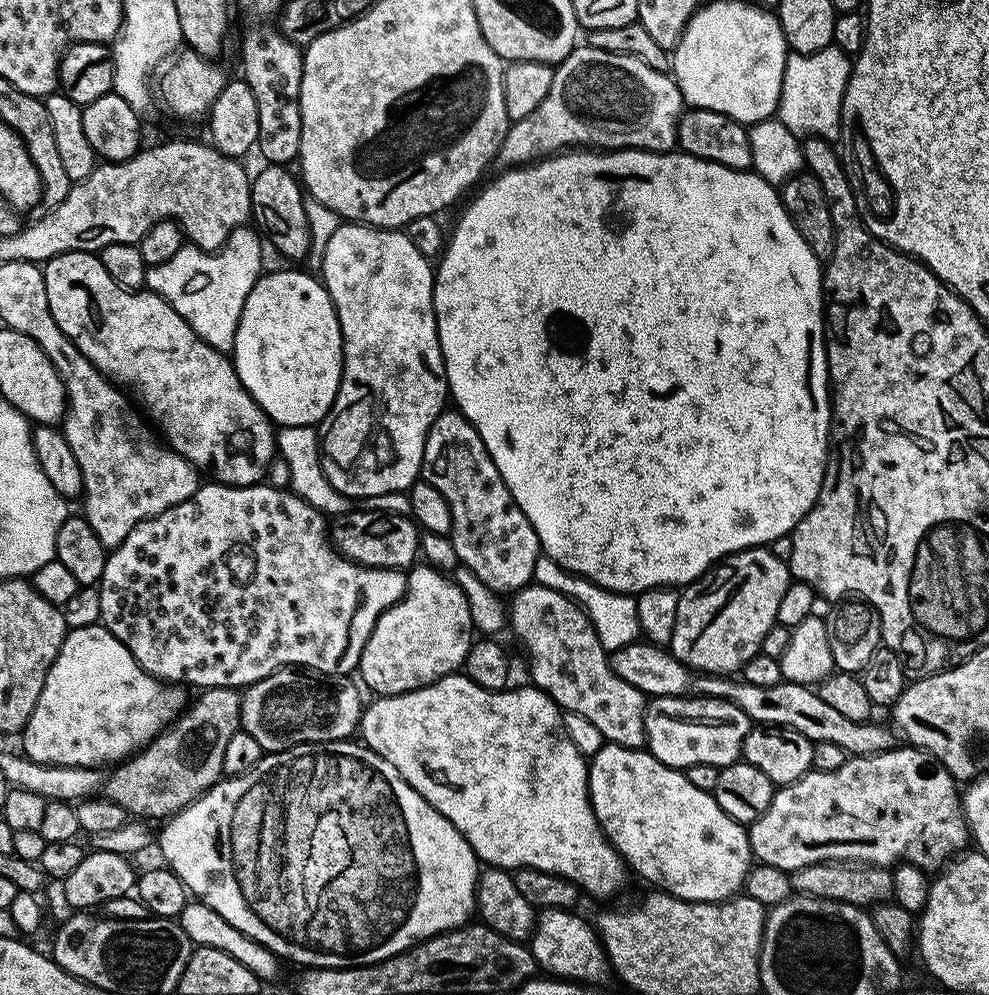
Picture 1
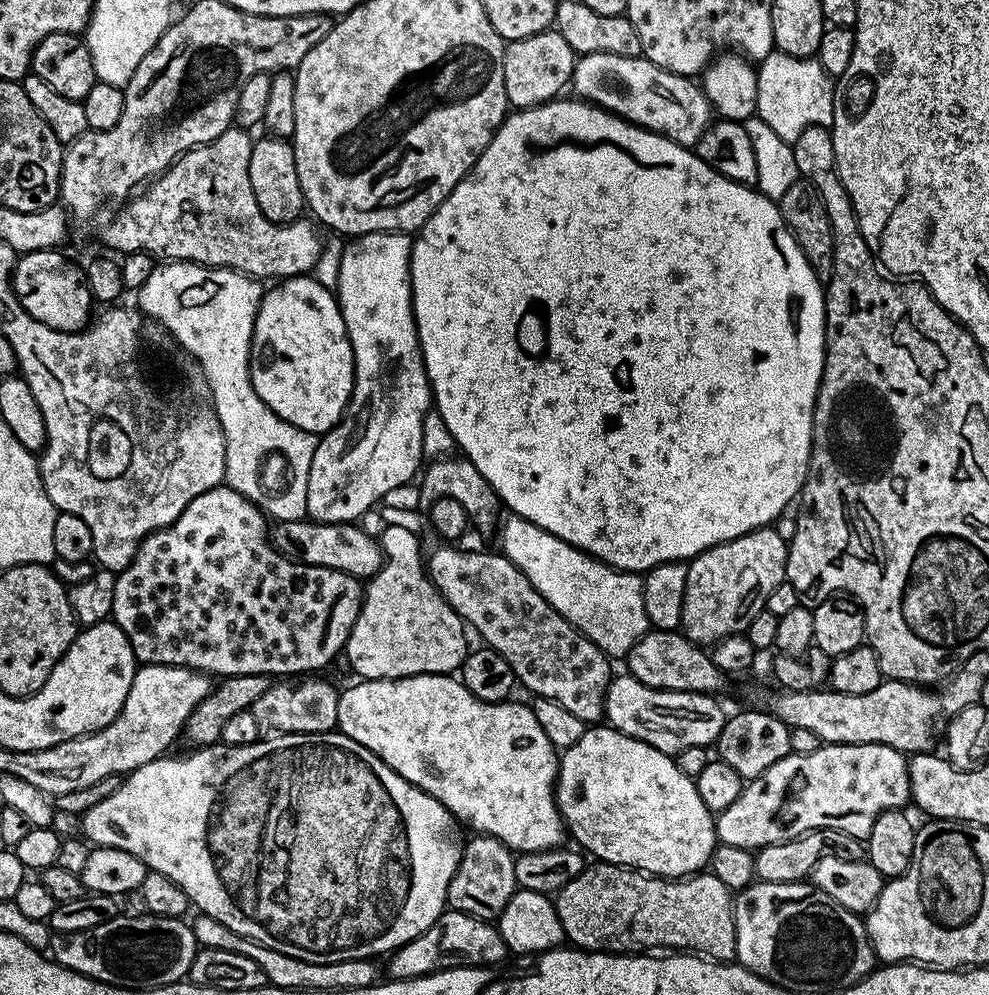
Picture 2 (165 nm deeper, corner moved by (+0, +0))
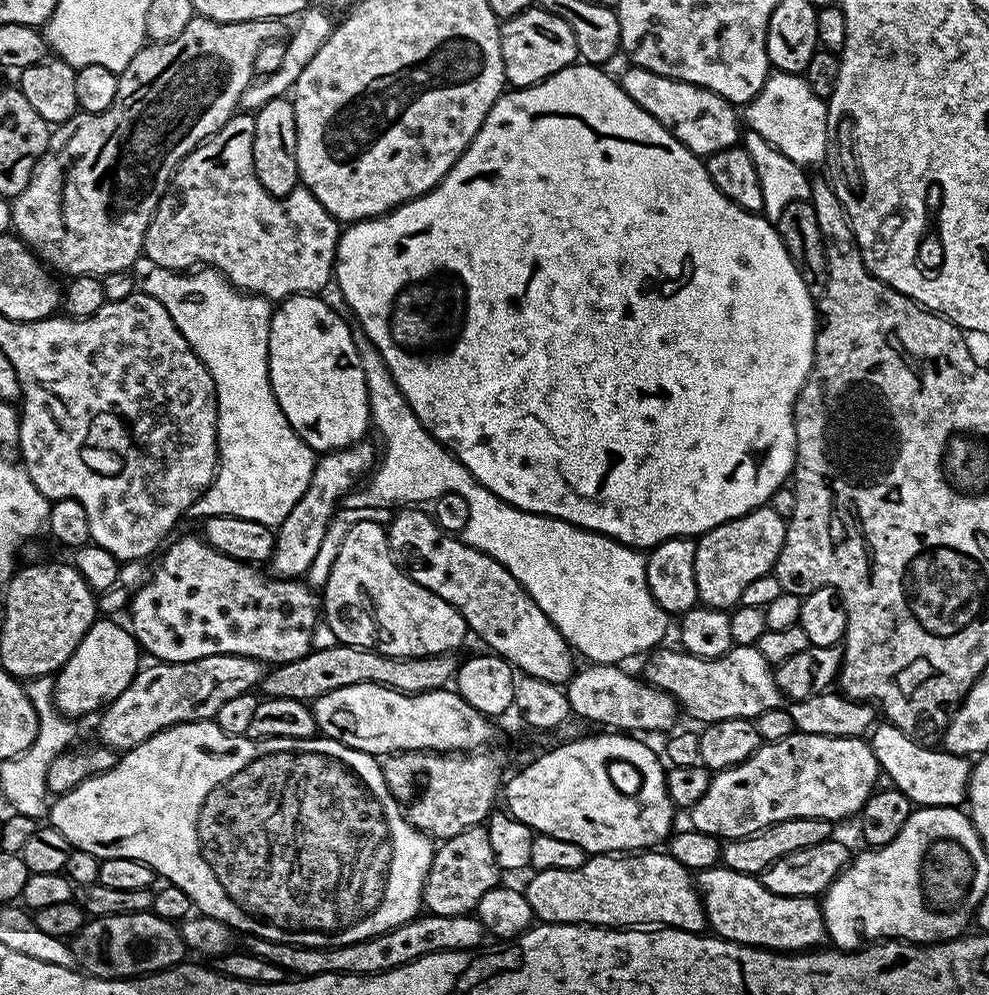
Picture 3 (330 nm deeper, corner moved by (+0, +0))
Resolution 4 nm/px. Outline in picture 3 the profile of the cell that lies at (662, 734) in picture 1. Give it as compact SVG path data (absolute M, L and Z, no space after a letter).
M589 663L588 668L584 668L575 673L566 685L568 701L572 707L572 716L581 716L584 720L589 720L592 724L601 724L599 727L604 730L615 730L621 734L644 734L640 732L664 732L668 734L677 727L676 712L678 716L678 705L670 694L652 687L643 679L631 676L628 672L623 672L623 667L615 664L594 664Z

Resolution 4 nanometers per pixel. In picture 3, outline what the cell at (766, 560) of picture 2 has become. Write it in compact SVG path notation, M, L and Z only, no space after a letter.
M770 506L755 508L744 516L727 520L722 526L704 533L696 540L694 554L694 582L698 582L698 601L705 608L723 608L731 610L740 604L742 590L750 586L757 578L769 575L775 569L776 559L784 545L786 520L779 516Z

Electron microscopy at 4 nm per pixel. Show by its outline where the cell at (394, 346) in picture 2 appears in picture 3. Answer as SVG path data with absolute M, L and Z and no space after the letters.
M368 443L352 444L348 448L321 455L317 459L310 486L306 486L306 494L298 498L298 506L294 506L294 510L290 510L290 514L286 514L286 518L275 529L276 548L273 550L270 568L273 568L271 571L277 577L300 578L307 573L314 557L318 555L318 546L322 546L322 538L326 538L326 530L344 495L351 492L358 482L371 473L378 459L377 445L375 448Z

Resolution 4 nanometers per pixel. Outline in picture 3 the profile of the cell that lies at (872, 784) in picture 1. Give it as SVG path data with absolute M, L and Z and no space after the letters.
M797 730L778 742L761 743L759 750L750 754L746 762L715 773L710 786L706 786L706 794L702 794L702 798L698 798L690 810L690 824L702 834L710 834L727 842L787 820L810 818L837 822L862 812L864 804L876 792L876 779L881 779L881 776L880 764L867 739L859 736L806 734Z

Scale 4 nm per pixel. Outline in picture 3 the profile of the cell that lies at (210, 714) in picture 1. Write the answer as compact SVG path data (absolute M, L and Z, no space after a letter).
M338 642L329 648L313 648L302 658L294 658L294 662L269 667L258 688L270 700L294 698L305 702L315 702L330 694L330 690L359 684L381 684L399 692L422 694L448 688L453 683L457 667L457 657L450 652L437 656L387 656Z

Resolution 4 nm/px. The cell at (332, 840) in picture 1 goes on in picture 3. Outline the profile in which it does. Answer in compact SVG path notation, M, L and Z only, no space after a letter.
M215 719L176 724L173 728L146 738L146 742L127 749L110 770L55 797L50 804L50 824L73 848L86 850L86 854L94 854L100 861L134 858L150 865L157 877L186 890L197 913L218 918L237 933L252 932L248 934L262 940L273 940L276 944L301 944L307 948L350 946L354 942L380 936L421 915L424 883L434 851L430 837L408 821L403 807L394 794L390 794L381 761L377 757L362 750L354 750L340 740L327 738L249 740L247 736L231 736L216 725Z

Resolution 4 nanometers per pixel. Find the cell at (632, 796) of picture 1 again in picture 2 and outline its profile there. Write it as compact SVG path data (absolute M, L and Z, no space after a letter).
M592 726L585 730L582 738L578 738L578 742L574 742L574 746L563 749L559 761L560 771L556 773L556 807L560 809L560 816L564 819L567 835L571 839L573 836L577 840L575 843L589 857L605 864L619 864L621 868L631 868L650 876L663 876L665 878L694 876L697 872L703 872L709 867L712 851L718 846L714 813L706 806L706 802L702 802L702 798L698 798L695 779L682 774L682 770L678 770L675 759L669 753L659 752L654 746L630 738L611 726Z

